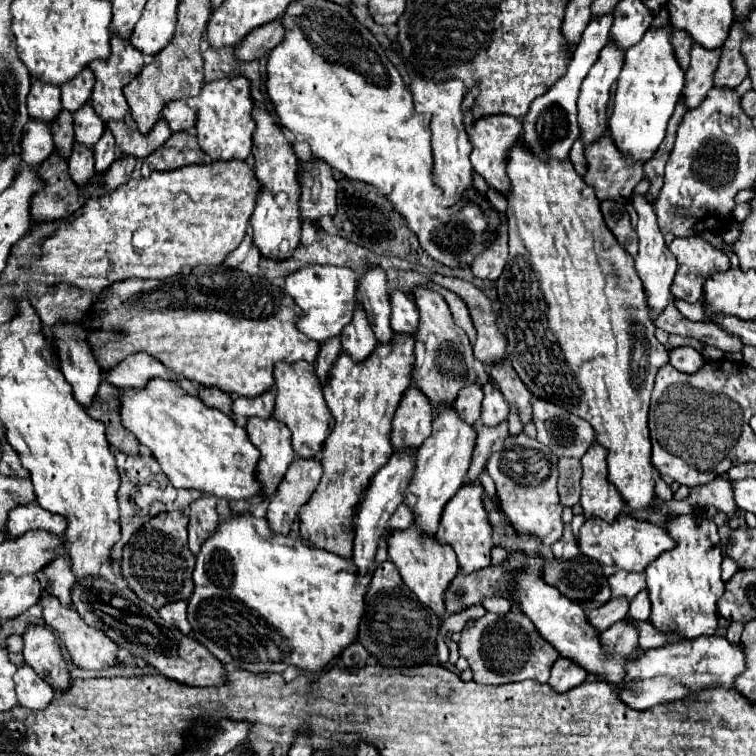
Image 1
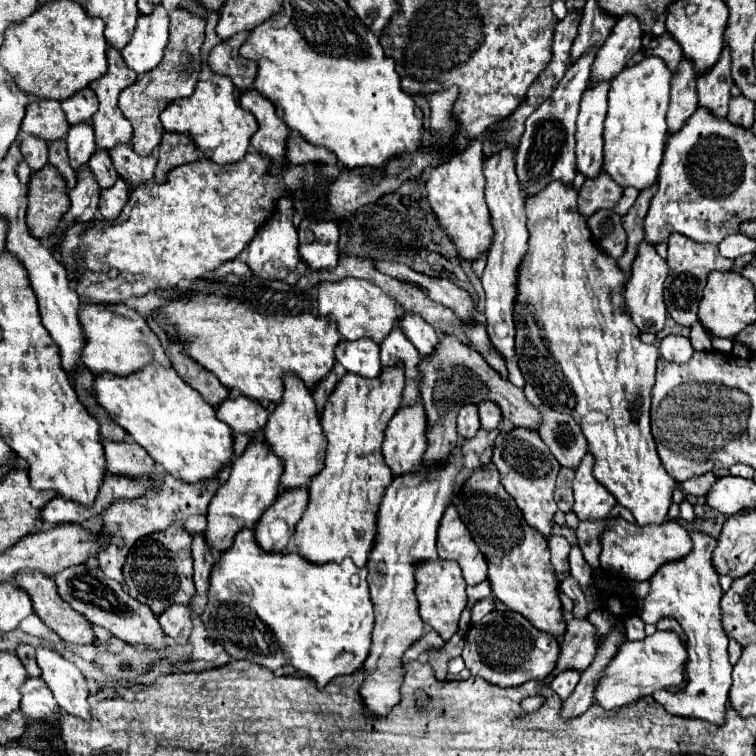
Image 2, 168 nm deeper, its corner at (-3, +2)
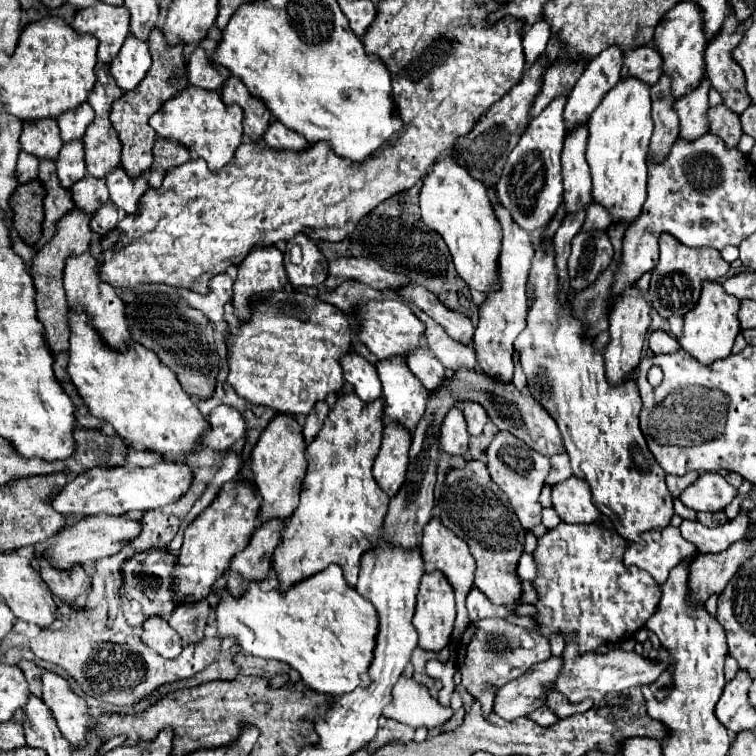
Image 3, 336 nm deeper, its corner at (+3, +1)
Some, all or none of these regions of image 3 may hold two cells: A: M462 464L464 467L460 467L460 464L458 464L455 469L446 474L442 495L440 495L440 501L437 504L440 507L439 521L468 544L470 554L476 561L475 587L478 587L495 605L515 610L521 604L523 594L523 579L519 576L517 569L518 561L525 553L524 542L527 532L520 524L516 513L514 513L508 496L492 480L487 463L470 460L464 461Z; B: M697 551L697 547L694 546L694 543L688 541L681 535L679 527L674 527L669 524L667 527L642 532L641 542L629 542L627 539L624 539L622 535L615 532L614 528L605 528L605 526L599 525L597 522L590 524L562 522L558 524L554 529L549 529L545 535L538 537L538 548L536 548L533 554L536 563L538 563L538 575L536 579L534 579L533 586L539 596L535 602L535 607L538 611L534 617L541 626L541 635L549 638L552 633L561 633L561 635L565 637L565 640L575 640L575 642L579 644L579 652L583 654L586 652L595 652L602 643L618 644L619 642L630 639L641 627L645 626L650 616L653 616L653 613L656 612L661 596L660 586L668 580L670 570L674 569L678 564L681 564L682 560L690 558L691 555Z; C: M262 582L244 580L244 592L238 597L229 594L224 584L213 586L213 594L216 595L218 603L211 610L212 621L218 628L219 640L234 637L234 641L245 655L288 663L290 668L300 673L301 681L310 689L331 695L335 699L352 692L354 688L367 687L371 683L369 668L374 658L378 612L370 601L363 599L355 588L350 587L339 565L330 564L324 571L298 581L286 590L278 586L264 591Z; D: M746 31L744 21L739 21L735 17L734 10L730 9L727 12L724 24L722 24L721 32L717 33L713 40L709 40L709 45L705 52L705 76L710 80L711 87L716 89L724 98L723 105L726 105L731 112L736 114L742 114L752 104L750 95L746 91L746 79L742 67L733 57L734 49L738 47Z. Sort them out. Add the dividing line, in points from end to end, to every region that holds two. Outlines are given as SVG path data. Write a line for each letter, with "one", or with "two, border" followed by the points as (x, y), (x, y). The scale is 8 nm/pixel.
A: one
B: two, border (628, 541), (622, 555), (623, 563), (627, 567), (634, 566), (645, 570), (659, 586)
C: one
D: one

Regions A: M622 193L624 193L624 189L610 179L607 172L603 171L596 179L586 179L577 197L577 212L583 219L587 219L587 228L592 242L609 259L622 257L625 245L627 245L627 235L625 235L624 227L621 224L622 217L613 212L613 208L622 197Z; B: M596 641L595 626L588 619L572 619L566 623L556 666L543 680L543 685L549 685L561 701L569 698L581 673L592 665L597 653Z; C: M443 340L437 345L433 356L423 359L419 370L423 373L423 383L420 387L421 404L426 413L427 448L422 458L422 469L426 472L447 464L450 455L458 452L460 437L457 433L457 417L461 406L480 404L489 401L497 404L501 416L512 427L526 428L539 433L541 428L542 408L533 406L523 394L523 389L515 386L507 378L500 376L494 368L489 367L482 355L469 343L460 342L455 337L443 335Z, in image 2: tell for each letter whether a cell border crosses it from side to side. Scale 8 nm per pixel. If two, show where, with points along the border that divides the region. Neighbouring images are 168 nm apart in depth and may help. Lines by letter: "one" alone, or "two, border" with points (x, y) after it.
A: two, border (612, 209), (596, 211), (587, 219)
B: two, border (580, 673), (571, 669), (565, 670), (549, 685)
C: one

